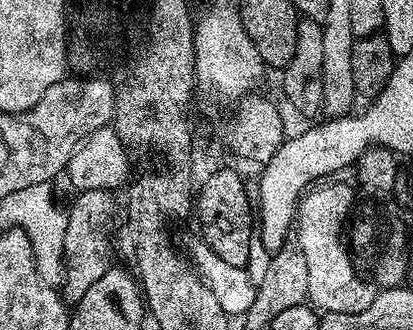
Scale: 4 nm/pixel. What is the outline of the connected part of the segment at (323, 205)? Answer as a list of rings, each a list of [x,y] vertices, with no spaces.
[[[334,182],[311,187],[296,205],[296,235],[308,262],[308,300],[323,313],[339,312],[342,308],[342,302],[332,302],[332,248],[338,246],[350,210],[356,204],[348,185],[330,183]]]

